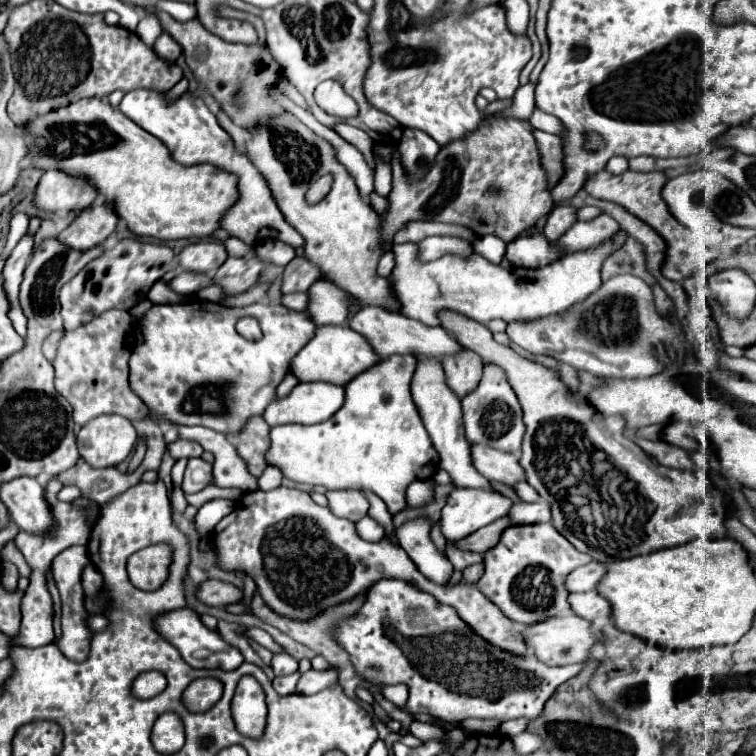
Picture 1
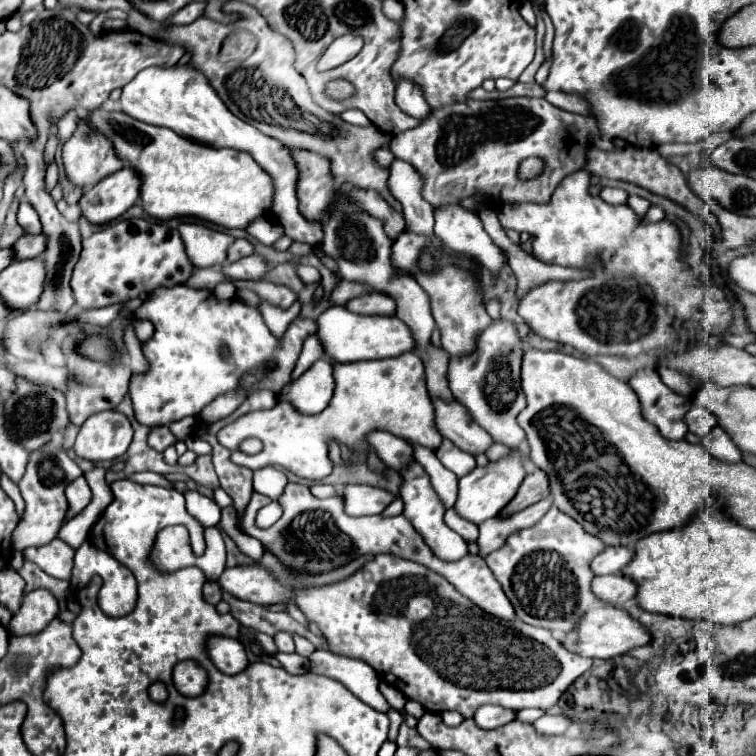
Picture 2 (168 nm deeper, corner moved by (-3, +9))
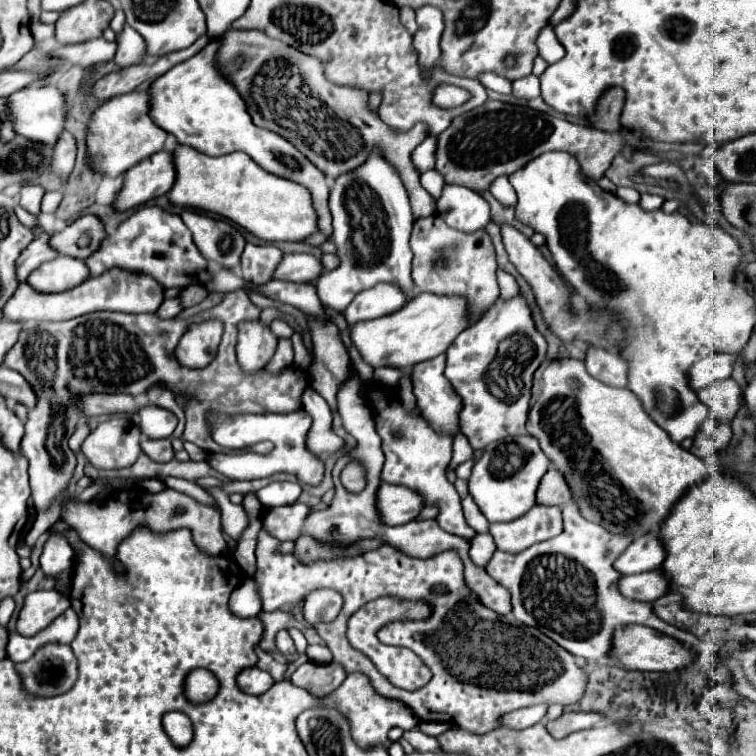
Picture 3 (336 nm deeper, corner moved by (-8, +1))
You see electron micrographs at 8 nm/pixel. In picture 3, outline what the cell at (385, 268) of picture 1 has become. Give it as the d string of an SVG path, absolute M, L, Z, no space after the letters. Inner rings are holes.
M430 214L428 218L414 222L410 248L414 252L412 280L418 292L466 296L470 302L472 320L482 318L488 306L500 296L496 282L496 250L486 230L478 230L476 234L462 234L460 230L452 230L440 218L440 214Z

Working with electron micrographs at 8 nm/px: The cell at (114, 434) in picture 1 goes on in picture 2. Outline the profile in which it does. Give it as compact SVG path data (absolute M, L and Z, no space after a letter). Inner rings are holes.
M105 410L85 420L73 448L79 458L91 462L117 460L127 452L131 438L133 428L129 418L119 410Z

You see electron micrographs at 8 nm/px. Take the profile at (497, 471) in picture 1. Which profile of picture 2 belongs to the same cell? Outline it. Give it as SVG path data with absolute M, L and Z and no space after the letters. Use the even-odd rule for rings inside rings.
M433 402L435 406L435 424L443 438L449 438L457 448L469 452L471 456L485 454L493 444L493 438L477 426L465 408L459 402Z

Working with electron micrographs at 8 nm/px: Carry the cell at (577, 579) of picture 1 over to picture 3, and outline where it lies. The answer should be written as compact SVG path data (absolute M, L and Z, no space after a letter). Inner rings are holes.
M658 532L644 534L636 538L616 560L616 570L622 574L640 574L648 570L656 570L662 566L666 558L664 544L658 536Z

